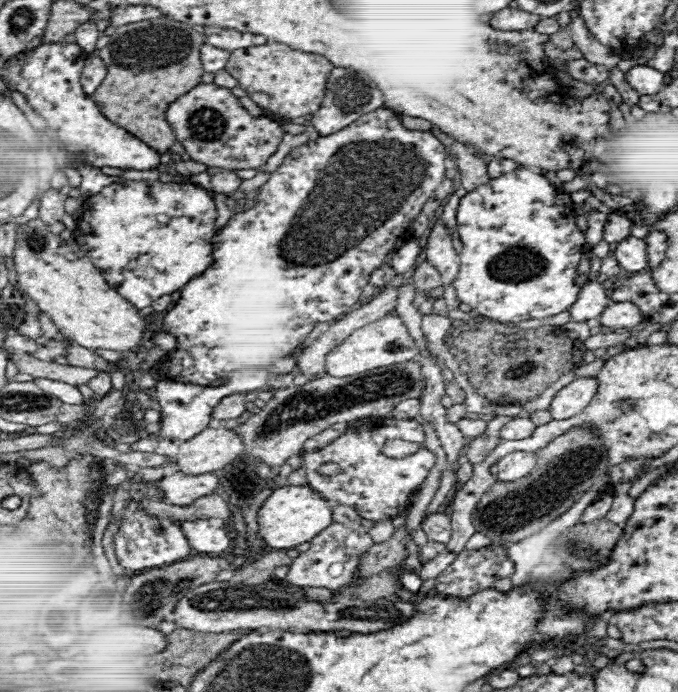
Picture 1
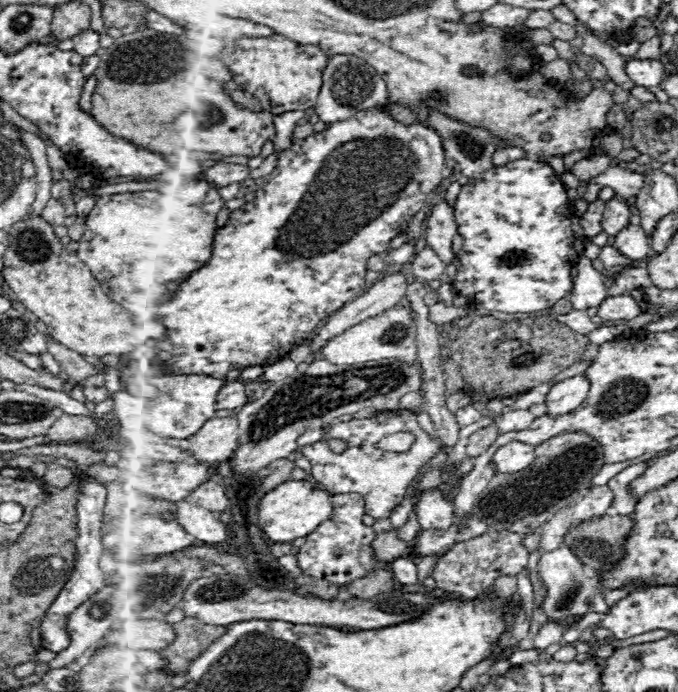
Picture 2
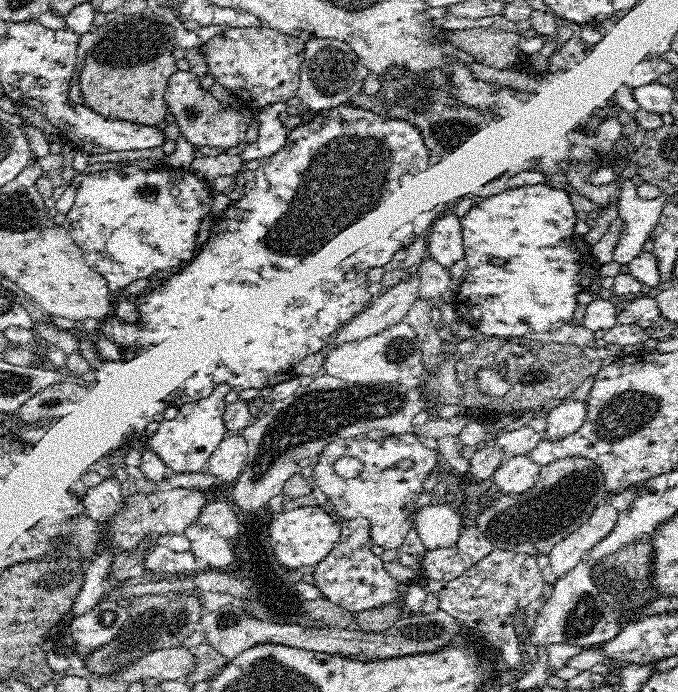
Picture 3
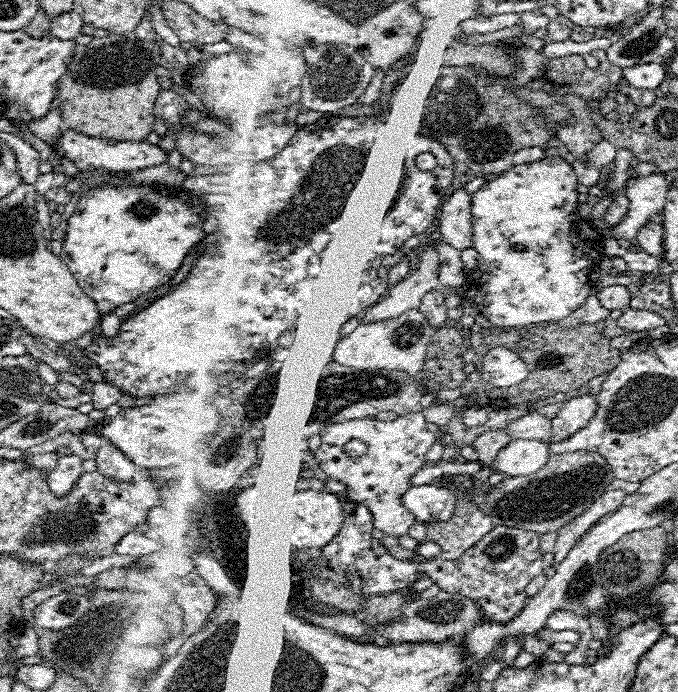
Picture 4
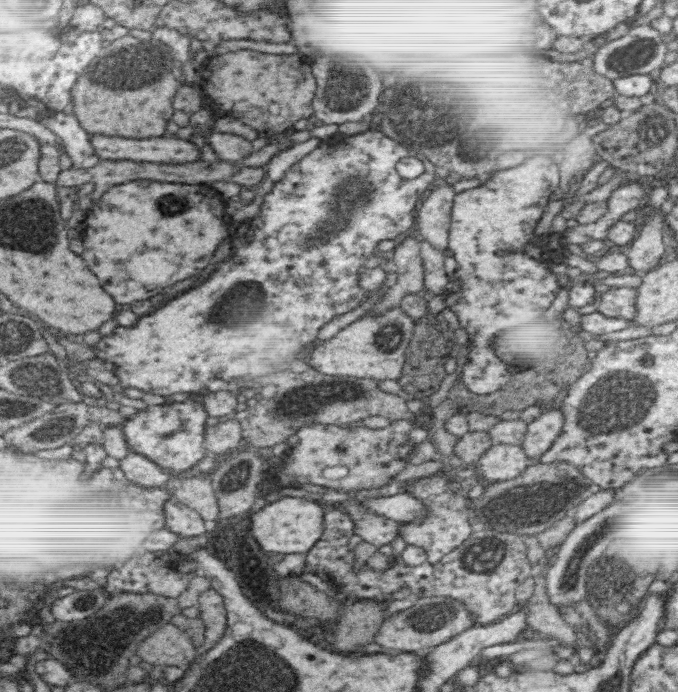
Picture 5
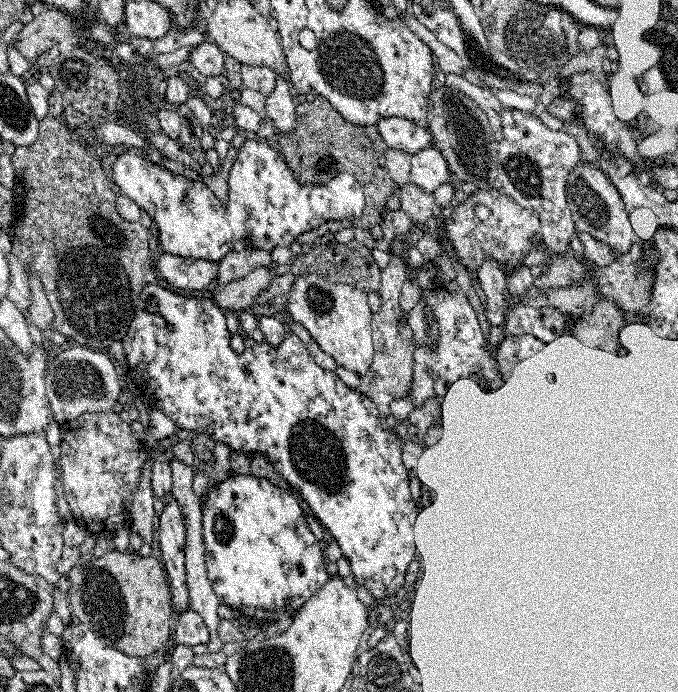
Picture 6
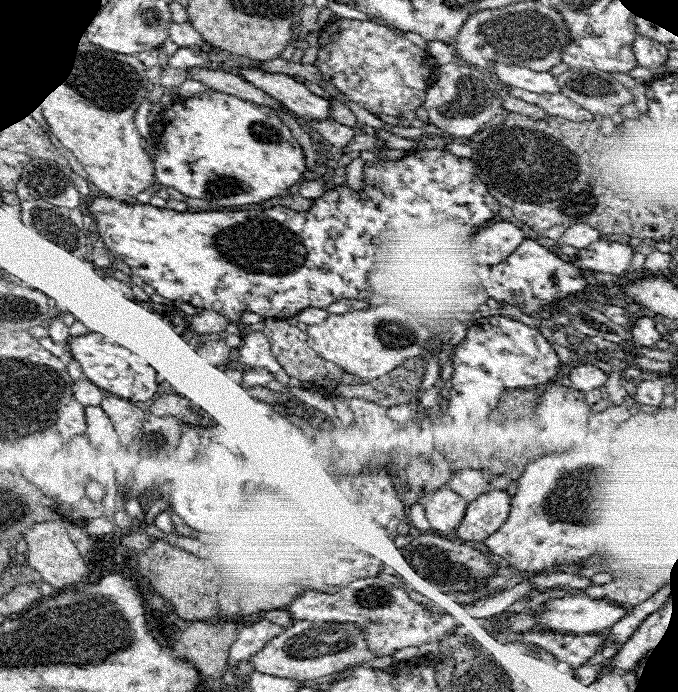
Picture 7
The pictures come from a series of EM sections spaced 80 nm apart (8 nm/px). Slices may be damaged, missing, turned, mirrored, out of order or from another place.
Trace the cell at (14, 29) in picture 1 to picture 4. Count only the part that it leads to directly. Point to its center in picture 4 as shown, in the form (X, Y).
(4, 6)

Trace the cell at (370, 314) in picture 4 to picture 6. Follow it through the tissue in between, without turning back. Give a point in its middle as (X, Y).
(230, 296)

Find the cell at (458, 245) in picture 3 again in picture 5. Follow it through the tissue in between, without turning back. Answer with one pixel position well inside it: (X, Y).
(434, 218)

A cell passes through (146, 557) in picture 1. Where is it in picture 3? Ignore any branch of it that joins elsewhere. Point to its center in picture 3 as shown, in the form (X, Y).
(161, 558)

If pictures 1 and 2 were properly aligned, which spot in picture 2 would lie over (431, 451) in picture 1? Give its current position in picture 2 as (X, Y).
(432, 442)

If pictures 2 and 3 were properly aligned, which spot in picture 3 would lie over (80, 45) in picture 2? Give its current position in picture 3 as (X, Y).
(74, 26)

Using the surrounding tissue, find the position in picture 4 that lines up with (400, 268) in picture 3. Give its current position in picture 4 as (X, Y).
(414, 256)

